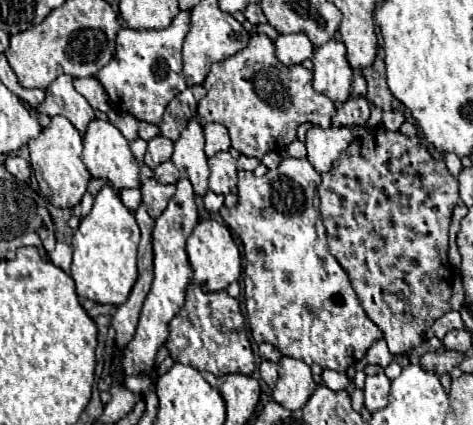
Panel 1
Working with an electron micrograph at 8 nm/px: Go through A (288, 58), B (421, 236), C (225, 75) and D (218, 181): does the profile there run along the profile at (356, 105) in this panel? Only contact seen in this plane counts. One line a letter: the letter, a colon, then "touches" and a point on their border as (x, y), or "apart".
A: apart
B: touches (357, 125)
C: touches (333, 115)
D: apart

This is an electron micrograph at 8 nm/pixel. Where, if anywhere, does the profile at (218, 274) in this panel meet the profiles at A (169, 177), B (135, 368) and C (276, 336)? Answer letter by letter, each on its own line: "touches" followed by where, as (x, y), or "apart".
A: apart
B: touches (186, 251)
C: touches (228, 227)

